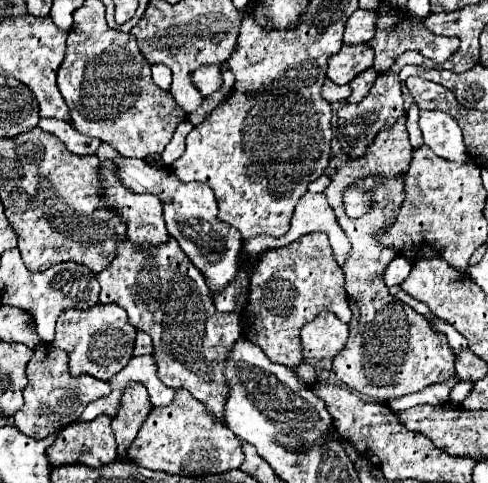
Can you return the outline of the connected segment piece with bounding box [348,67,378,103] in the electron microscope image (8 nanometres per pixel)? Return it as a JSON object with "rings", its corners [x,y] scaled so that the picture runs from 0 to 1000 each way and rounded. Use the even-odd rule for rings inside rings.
{"rings":[[[762,139],[750,143],[750,147],[742,147],[742,155],[730,155],[730,159],[717,168],[721,197],[713,201],[713,213],[734,213],[734,209],[742,209],[742,205],[754,197],[754,188],[762,184],[770,155],[775,155],[775,151],[770,151]]]}

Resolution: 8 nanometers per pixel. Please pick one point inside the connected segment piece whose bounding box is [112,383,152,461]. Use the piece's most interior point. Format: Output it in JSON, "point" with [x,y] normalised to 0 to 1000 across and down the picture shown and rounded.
{"point":[277,839]}

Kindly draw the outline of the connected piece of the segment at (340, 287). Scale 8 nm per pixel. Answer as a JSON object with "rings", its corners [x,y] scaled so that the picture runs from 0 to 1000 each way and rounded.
{"rings":[[[664,482],[619,487],[619,495],[545,520],[512,569],[512,611],[496,656],[496,694],[537,718],[561,752],[602,760],[623,747],[615,718],[615,681],[660,644],[689,648],[705,669],[717,665],[705,565],[684,545],[676,499]]]}

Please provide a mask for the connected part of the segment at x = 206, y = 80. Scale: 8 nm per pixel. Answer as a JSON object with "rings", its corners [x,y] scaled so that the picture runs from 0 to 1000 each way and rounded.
{"rings":[[[447,133],[414,135],[410,143],[402,143],[402,147],[393,151],[398,176],[410,184],[410,193],[414,193],[418,201],[434,197],[434,193],[445,186],[445,178],[449,178],[449,145],[451,135]]]}

